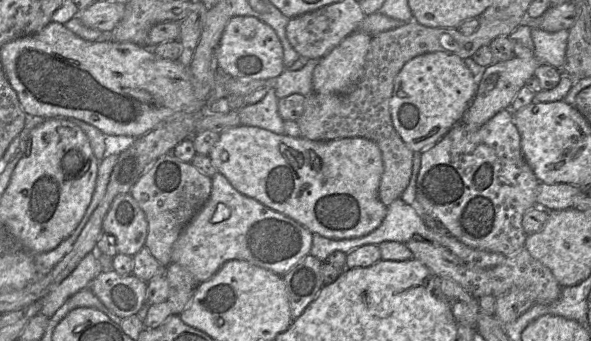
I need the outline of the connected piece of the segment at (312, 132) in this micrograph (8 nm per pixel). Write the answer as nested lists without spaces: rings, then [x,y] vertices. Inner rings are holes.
[[[511,17],[505,20],[480,22],[477,30],[470,35],[463,35],[456,28],[431,28],[423,26],[416,21],[409,21],[400,27],[373,36],[366,55],[363,74],[351,93],[320,94],[312,92],[308,96],[304,96],[304,111],[296,121],[301,131],[300,136],[312,141],[333,141],[352,137],[361,137],[374,141],[381,150],[384,166],[378,196],[384,205],[387,207],[390,206],[393,201],[401,197],[410,182],[415,153],[405,144],[395,129],[390,111],[390,100],[394,90],[394,81],[402,67],[412,58],[431,52],[444,52],[450,55],[456,55],[461,59],[469,58],[480,47],[490,46],[491,41],[497,37],[509,37],[510,33],[524,21],[524,17]]]

